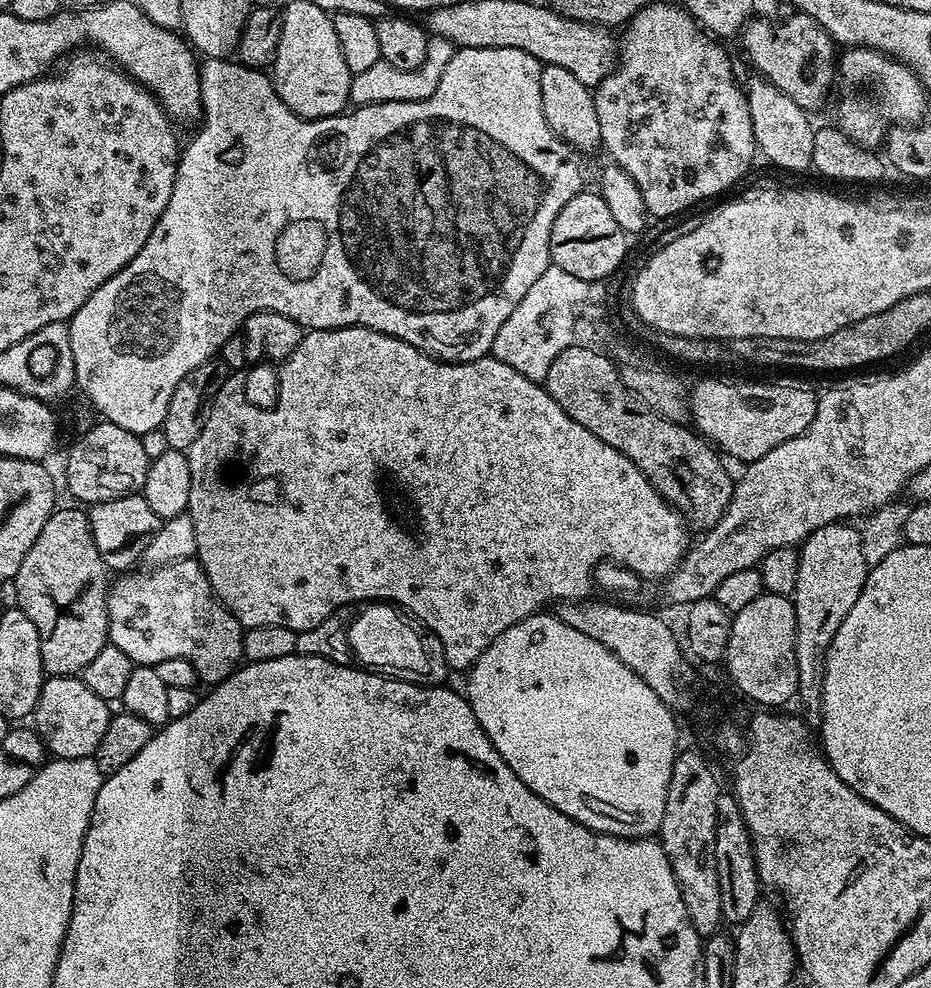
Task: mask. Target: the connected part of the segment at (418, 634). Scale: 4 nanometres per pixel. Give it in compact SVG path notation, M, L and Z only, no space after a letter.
M372 602L361 607L353 615L348 628L348 641L353 657L365 669L375 670L389 678L409 680L413 684L425 686L440 686L450 675L442 642L438 642L433 632L409 618L394 604Z

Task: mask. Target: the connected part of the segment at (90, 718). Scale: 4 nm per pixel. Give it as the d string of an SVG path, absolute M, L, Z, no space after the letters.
M79 675L48 676L36 703L34 730L45 749L57 760L95 757L98 742L102 742L102 734L106 734L106 726L113 718L108 708L109 701L98 698Z

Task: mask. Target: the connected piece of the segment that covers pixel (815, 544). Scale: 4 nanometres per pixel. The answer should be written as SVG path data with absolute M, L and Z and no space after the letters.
M848 522L822 526L798 548L798 582L790 597L796 615L796 696L804 703L809 716L807 719L812 722L819 721L822 715L824 667L830 642L834 642L838 626L842 626L854 602L858 602L858 594L862 594L862 586L868 577L869 565L862 554L861 529L852 526Z

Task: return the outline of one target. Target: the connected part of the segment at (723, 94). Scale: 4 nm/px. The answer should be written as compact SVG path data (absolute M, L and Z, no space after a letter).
M654 2L650 6L645 8L640 8L633 15L632 19L628 21L627 24L623 25L622 32L624 32L624 37L621 35L618 40L618 66L613 68L612 72L604 79L601 84L596 85L594 89L594 106L598 110L598 130L600 131L600 142L603 151L608 151L608 156L615 167L622 169L629 178L634 182L634 186L638 186L638 190L642 194L642 202L646 206L649 217L656 218L656 216L676 216L679 212L684 212L687 208L692 208L695 204L700 204L703 200L708 200L711 196L716 196L719 192L724 192L727 190L731 184L736 184L744 176L744 171L752 164L752 155L755 157L757 155L758 149L756 147L756 139L754 138L754 130L752 129L752 123L750 122L750 110L748 109L748 98L743 87L740 88L736 85L736 76L732 73L732 64L728 61L728 56L719 48L717 41L713 39L711 35L705 29L701 28L699 24L696 23L696 19L688 13L687 8L681 6L679 3L676 4L660 4L660 2Z

